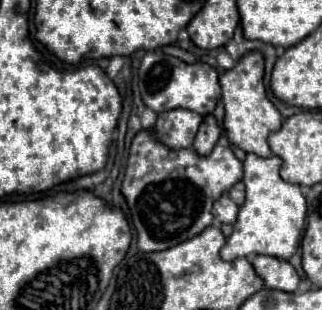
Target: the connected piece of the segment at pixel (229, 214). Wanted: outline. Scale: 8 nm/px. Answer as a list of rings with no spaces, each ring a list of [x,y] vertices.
[[[222,194],[216,202],[214,202],[214,220],[220,224],[234,224],[238,216],[238,206],[230,200],[228,194]]]

